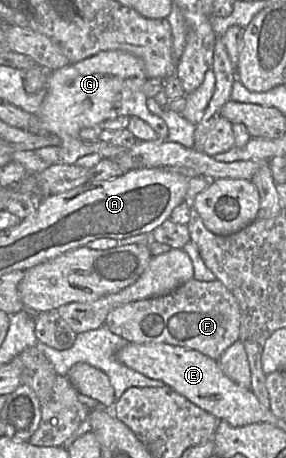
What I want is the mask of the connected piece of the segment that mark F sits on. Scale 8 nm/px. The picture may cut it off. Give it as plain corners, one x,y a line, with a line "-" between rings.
191,279
169,294
134,301
121,305
110,311
104,325
111,332
122,337
129,343
155,344
165,343
196,350
217,361
224,351
240,340
241,311
234,295
219,281
199,281

